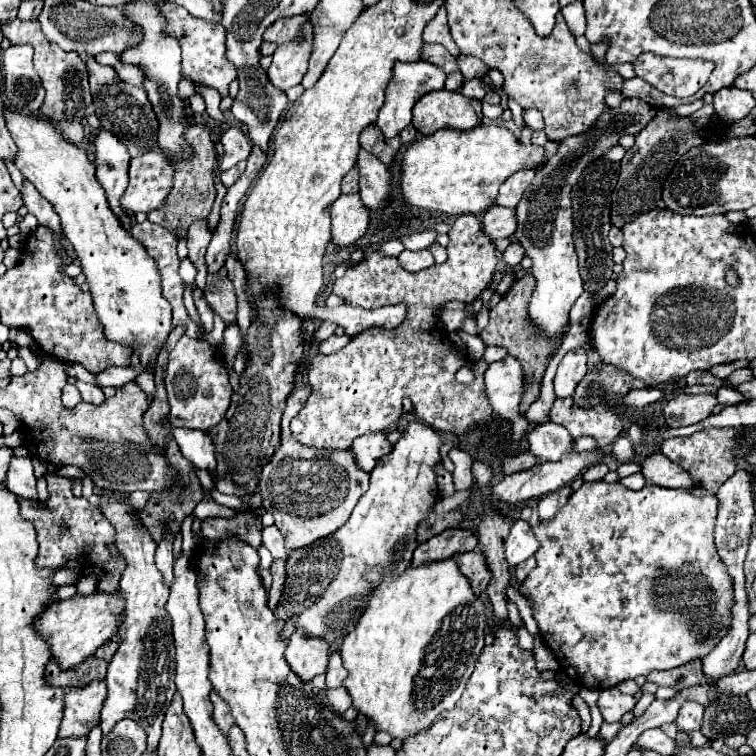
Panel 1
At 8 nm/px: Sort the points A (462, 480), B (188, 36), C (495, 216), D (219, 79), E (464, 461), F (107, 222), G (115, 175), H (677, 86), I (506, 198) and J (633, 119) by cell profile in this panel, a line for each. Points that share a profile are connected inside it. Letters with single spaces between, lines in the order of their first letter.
A E
B D
C
F
G
H
I
J

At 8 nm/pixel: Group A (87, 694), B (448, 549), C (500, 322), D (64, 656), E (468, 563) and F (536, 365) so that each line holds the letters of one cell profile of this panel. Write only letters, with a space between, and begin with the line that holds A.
A
B
C F
D
E

